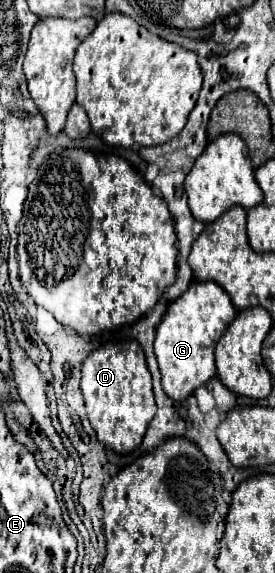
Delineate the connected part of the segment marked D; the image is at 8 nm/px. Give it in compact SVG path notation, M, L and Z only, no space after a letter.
M122 340L96 348L82 366L80 386L86 414L98 440L118 454L128 454L138 448L156 414L152 378L146 368L142 346L136 340Z

